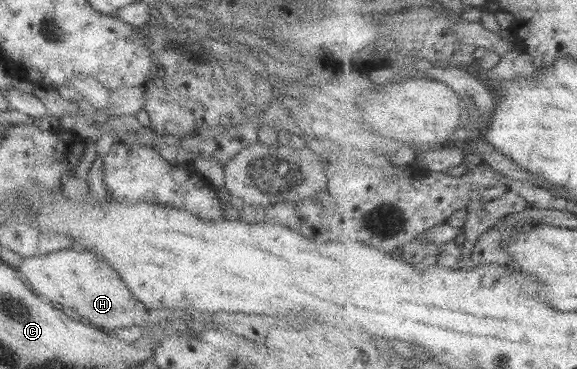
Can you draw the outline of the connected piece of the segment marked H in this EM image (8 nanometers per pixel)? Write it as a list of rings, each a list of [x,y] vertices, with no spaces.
[[[75,248],[56,250],[42,256],[26,256],[18,260],[16,270],[24,284],[48,302],[58,302],[101,330],[112,333],[115,329],[143,326],[148,309],[130,292],[110,265],[100,261],[90,251],[74,252]]]

